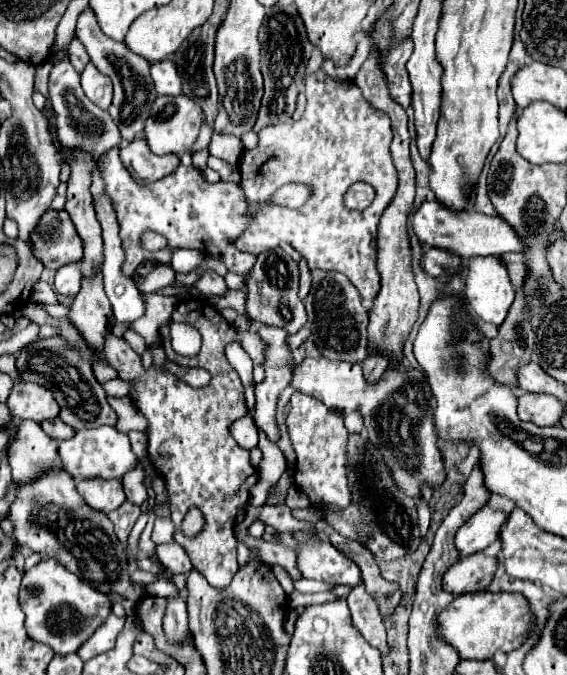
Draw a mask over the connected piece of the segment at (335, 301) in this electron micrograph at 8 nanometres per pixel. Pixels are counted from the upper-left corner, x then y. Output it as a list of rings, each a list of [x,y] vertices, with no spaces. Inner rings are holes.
[[[312,270],[312,280],[318,282],[312,284],[310,294],[306,296],[306,312],[316,348],[328,360],[362,362],[368,356],[368,312],[362,306],[358,290],[342,274],[324,274],[322,270]]]

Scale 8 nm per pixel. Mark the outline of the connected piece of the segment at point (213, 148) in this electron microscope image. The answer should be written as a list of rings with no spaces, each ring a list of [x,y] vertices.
[[[214,131],[208,148],[212,156],[222,158],[229,164],[237,164],[242,143],[236,136],[220,136]]]

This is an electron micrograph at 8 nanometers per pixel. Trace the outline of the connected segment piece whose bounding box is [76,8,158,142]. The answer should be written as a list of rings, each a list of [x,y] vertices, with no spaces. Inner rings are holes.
[[[90,8],[80,14],[78,24],[76,24],[76,36],[84,44],[88,56],[90,56],[90,62],[102,74],[112,78],[112,84],[114,84],[114,102],[112,102],[108,112],[112,114],[112,120],[116,122],[122,140],[124,142],[132,142],[136,136],[144,134],[144,122],[148,120],[148,114],[152,110],[154,98],[158,96],[156,88],[154,88],[154,82],[150,78],[150,68],[148,68],[150,62],[140,58],[140,56],[136,56],[136,54],[132,54],[128,50],[128,46],[124,46],[124,42],[108,40],[104,36],[104,32],[100,30],[100,26],[96,22],[96,16],[94,16],[94,12]]]

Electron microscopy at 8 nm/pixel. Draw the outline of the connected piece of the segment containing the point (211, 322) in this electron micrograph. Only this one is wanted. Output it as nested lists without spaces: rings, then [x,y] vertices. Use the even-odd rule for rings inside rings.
[[[200,298],[182,300],[174,310],[172,320],[196,326],[196,330],[202,334],[202,348],[194,358],[178,356],[170,348],[168,326],[164,326],[160,328],[160,338],[168,360],[182,366],[206,368],[212,374],[210,384],[204,388],[190,388],[172,374],[148,368],[140,376],[140,384],[132,384],[130,394],[134,398],[136,408],[148,418],[148,456],[152,458],[152,464],[158,470],[158,474],[164,476],[166,492],[170,494],[172,522],[176,526],[174,540],[186,550],[194,568],[200,570],[200,574],[204,574],[204,578],[212,586],[224,588],[232,582],[232,578],[238,572],[234,538],[238,516],[248,504],[250,490],[260,482],[256,468],[250,464],[248,450],[240,448],[228,430],[232,422],[248,416],[248,408],[244,400],[244,386],[240,382],[238,372],[228,364],[224,356],[224,346],[232,340],[240,340],[241,346],[253,363],[261,365],[264,362],[266,344],[258,333],[238,332],[236,328],[232,328],[218,314],[218,310],[214,310],[208,302],[202,302]],[[190,506],[200,508],[206,518],[204,530],[192,540],[180,534],[182,518]]]

